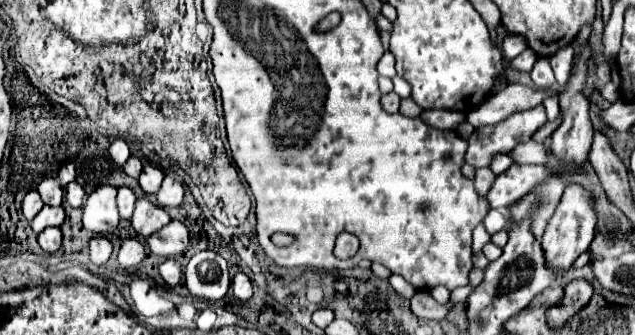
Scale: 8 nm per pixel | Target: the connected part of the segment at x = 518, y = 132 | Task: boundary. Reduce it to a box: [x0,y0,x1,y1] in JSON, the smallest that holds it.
[466,104,546,168]

